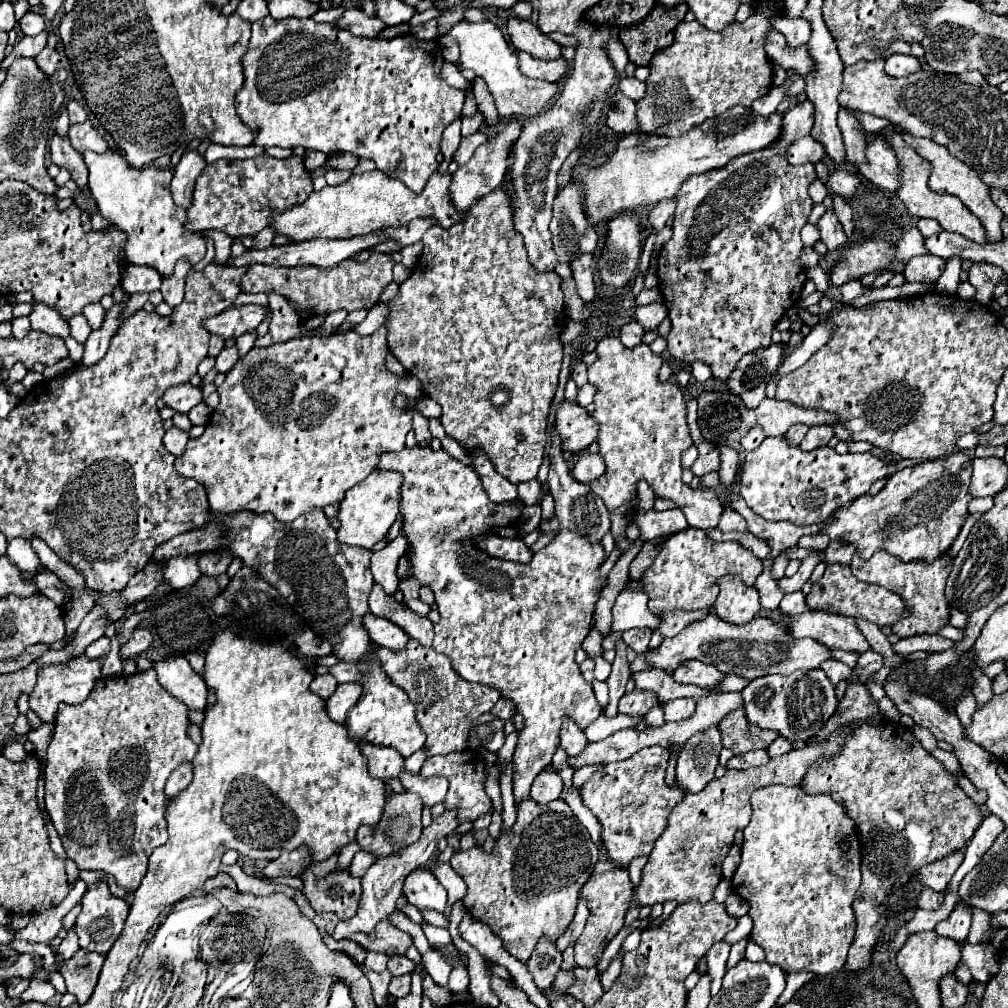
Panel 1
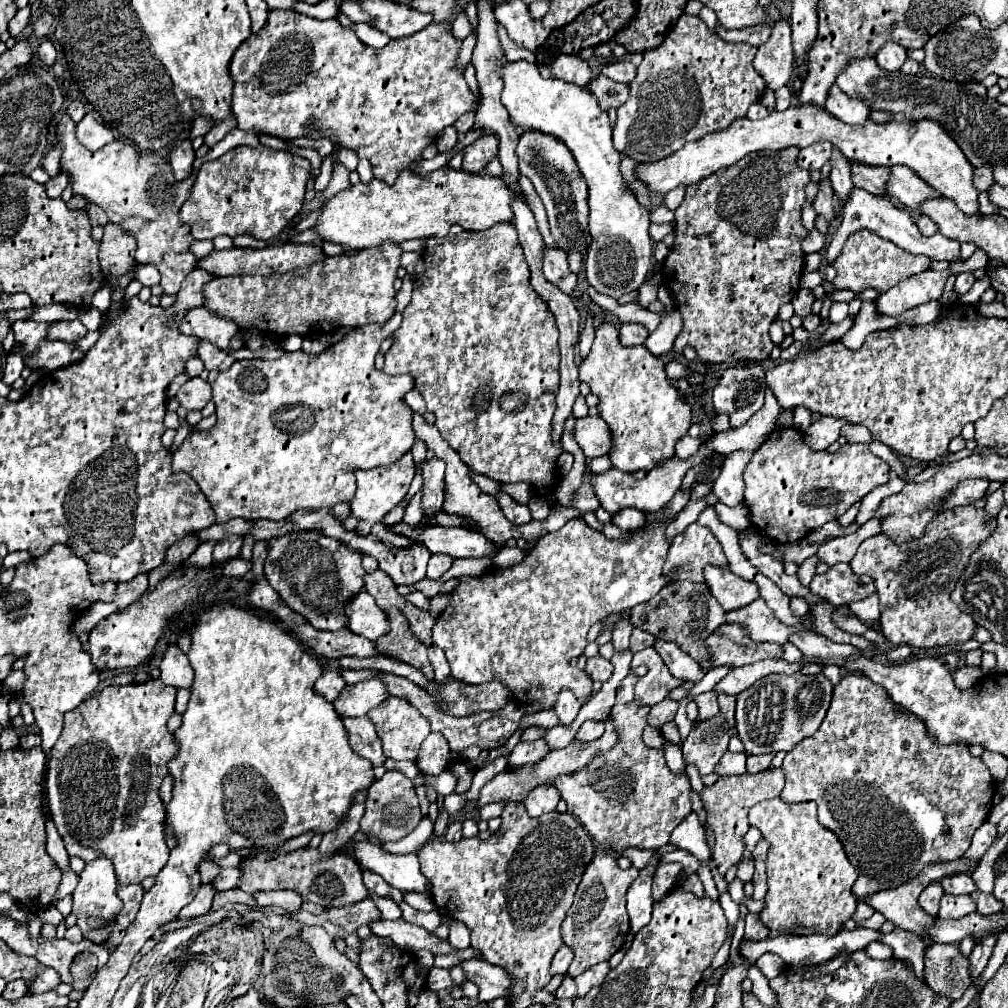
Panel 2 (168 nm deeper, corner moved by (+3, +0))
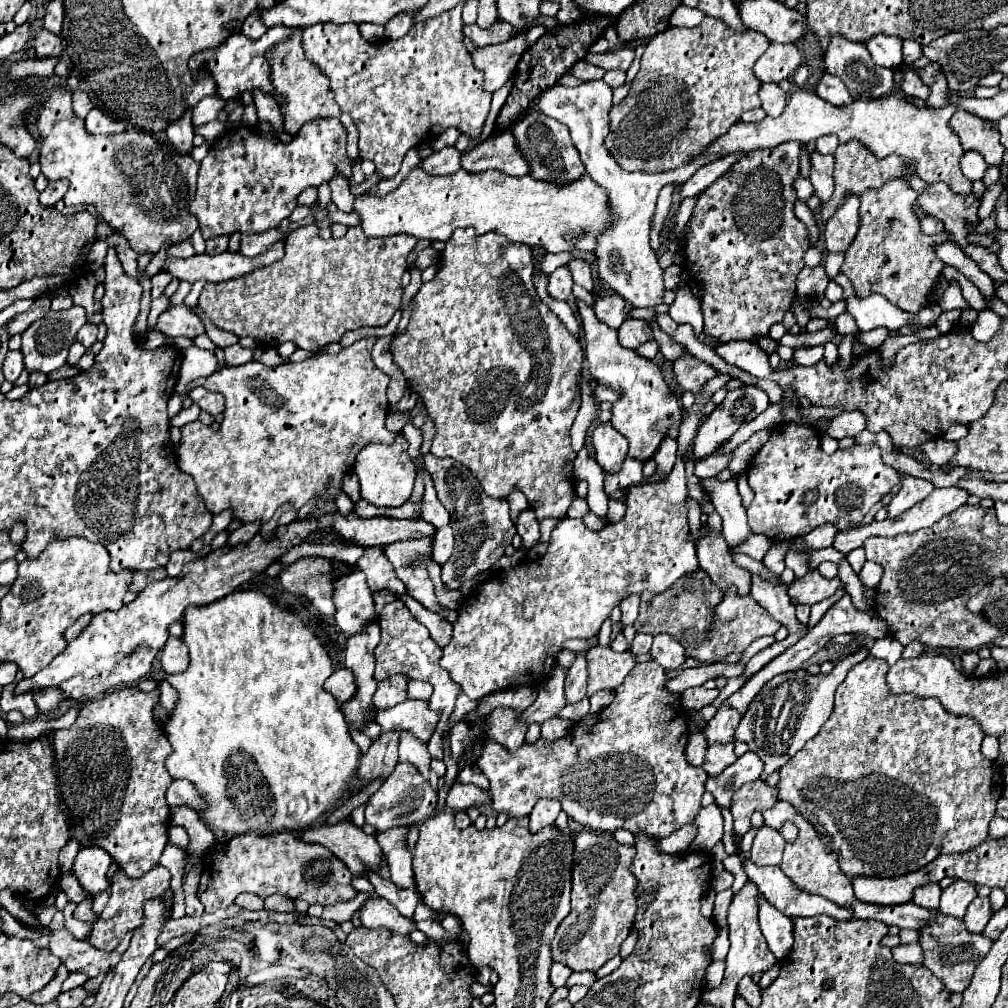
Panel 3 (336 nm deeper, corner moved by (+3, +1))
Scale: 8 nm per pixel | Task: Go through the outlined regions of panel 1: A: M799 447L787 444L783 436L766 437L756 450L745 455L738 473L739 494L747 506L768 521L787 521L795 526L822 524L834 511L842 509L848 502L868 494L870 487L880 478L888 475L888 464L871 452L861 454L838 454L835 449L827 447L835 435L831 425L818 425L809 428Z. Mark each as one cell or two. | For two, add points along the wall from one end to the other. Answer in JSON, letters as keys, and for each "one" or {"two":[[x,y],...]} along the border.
{"A":{"two":[[826,446],[823,445],[809,450],[799,448]]}}

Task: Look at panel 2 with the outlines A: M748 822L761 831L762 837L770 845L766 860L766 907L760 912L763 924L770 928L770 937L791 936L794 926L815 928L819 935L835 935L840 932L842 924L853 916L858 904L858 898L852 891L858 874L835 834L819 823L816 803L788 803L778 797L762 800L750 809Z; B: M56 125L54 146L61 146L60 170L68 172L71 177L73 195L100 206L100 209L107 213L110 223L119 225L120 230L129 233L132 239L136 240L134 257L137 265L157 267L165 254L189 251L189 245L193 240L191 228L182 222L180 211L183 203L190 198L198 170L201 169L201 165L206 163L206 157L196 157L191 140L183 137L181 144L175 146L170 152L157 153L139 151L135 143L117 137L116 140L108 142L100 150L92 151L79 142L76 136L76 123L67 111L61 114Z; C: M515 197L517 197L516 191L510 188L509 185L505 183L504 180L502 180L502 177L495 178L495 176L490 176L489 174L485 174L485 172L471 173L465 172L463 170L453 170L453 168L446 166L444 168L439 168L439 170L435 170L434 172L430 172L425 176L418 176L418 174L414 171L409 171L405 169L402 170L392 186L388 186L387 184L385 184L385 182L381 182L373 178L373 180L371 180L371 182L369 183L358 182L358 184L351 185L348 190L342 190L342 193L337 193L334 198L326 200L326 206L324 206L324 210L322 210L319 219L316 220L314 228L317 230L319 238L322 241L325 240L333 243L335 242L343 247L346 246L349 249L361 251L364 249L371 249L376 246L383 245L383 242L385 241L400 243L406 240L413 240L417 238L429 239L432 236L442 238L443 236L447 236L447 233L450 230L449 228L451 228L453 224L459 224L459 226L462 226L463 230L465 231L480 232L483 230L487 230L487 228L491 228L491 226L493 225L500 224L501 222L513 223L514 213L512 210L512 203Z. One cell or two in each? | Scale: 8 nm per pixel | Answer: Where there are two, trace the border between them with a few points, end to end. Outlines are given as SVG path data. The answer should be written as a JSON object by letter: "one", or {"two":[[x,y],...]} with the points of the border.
{"A":"one","B":{"two":[[167,153],[168,162],[177,180],[190,173],[192,161],[196,157]]},"C":"one"}

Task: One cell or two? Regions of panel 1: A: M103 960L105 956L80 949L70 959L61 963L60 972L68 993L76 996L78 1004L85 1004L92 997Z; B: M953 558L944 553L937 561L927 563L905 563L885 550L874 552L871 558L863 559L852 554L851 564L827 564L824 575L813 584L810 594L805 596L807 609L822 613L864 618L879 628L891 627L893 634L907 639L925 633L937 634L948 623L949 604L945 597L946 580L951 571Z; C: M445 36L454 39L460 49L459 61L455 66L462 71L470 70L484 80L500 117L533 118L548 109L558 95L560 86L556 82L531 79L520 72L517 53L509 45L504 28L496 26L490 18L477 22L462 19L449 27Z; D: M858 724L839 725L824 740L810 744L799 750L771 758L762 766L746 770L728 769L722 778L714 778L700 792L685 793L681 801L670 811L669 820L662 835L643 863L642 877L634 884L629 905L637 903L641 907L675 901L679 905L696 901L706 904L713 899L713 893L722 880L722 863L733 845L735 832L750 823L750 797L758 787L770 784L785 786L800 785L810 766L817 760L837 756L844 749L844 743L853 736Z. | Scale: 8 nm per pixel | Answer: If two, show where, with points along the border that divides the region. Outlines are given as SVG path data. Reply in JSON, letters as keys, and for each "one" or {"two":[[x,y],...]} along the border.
{"A":"one","B":{"two":[[849,564],[858,579],[897,593],[909,605],[909,615],[890,626]]},"C":"one","D":"one"}

